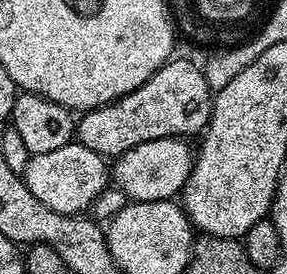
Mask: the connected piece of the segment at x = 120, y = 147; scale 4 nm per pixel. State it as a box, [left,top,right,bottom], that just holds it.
[74,56,214,160]

